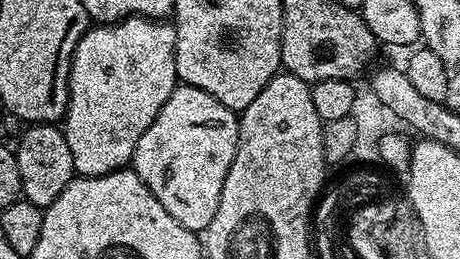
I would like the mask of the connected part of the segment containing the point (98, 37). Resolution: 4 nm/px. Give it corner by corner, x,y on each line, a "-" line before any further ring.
125,18
122,22
94,25
81,37
73,53
73,63
69,73
69,106
65,110
65,117
63,119
67,148
71,148
73,169
80,177
94,178
95,176
103,176
116,170
126,169
132,163
135,144
139,144
139,136
143,136
143,132
147,132
147,128
151,128
155,116
159,116
159,108
163,108
163,104
167,104
171,92
179,84
177,69
175,68
176,35
177,27
172,21
154,20
151,18

